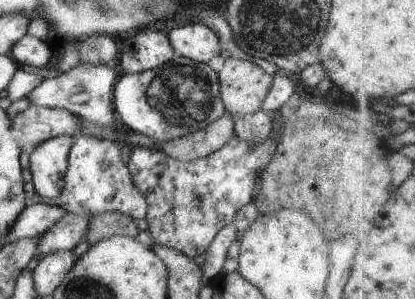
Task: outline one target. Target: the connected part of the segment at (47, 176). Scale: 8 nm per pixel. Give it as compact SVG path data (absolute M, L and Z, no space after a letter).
M73 134L73 136L56 136L50 138L38 144L30 153L31 181L39 196L53 198L61 194L68 167L68 154L77 136L78 134Z

